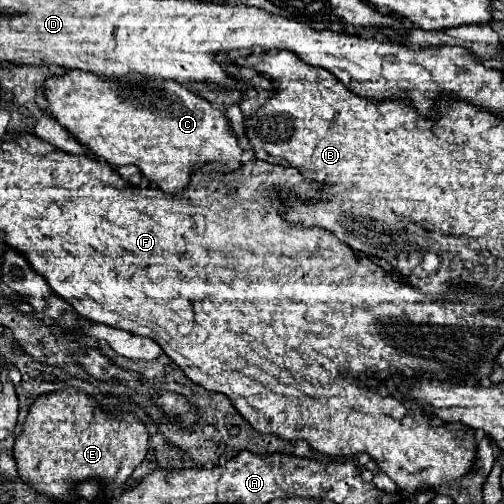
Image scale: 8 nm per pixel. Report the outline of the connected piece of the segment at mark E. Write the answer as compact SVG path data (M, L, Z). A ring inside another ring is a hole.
M74 387L40 395L30 405L22 433L14 441L18 475L56 501L76 497L74 483L90 477L104 483L108 497L118 493L146 453L148 431L140 419L132 413L106 413L86 391Z

